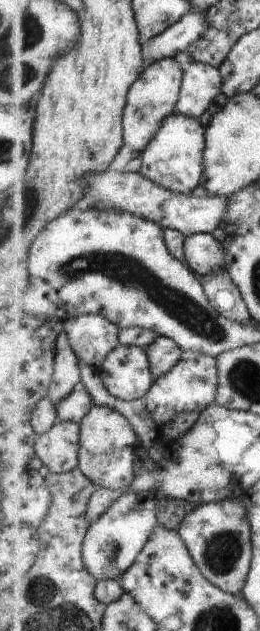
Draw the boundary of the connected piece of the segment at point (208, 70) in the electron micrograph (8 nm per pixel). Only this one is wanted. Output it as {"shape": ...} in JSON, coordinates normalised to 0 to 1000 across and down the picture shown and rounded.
{"shape":[[[738,97],[708,106],[696,157],[677,176],[731,185],[777,185],[831,154],[858,147],[858,116],[831,105]]]}

